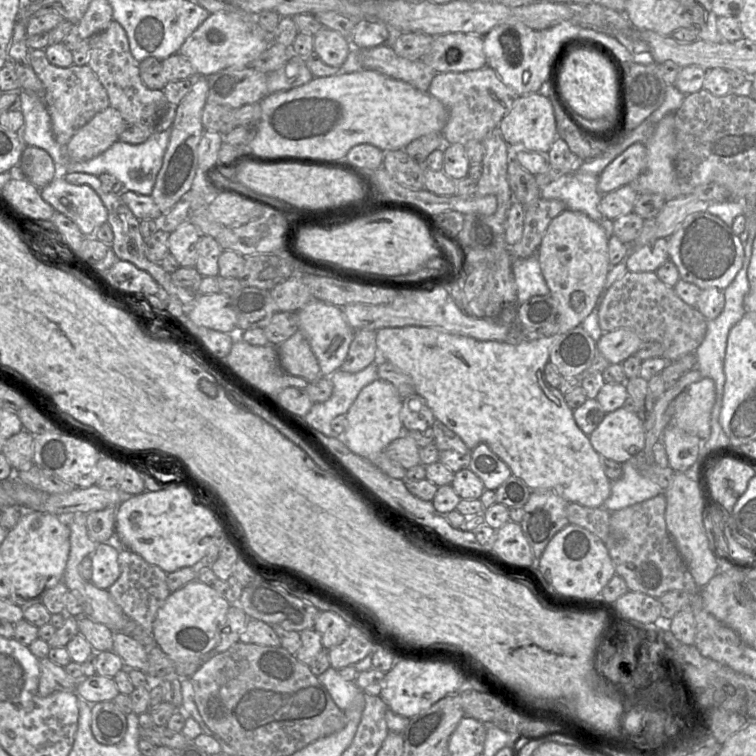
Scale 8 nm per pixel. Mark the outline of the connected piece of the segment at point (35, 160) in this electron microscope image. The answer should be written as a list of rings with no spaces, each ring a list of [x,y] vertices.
[[[35,146],[25,147],[19,168],[23,177],[38,189],[44,188],[59,175],[59,169],[48,152]]]

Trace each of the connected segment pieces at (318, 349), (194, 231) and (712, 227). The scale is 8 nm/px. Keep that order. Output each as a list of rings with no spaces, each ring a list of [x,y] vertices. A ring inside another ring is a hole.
[[[312,298],[299,311],[299,330],[303,332],[317,358],[321,375],[330,377],[345,360],[354,337],[341,307]]]
[[[190,222],[183,223],[169,234],[168,252],[180,267],[195,267],[200,231]]]
[[[706,211],[688,215],[667,239],[669,260],[677,266],[680,279],[694,283],[701,290],[718,288],[723,291],[733,281],[743,265],[744,248],[739,237],[722,219]]]

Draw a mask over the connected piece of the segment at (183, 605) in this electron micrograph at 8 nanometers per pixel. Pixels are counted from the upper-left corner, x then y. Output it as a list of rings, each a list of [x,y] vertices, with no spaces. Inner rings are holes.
[[[198,580],[171,592],[153,623],[155,644],[176,662],[195,661],[213,650],[220,641],[231,604],[213,587]]]

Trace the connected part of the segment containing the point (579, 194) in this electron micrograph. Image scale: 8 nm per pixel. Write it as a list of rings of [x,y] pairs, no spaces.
[[[579,170],[564,174],[541,189],[542,198],[561,200],[569,210],[583,212],[598,223],[603,220],[599,211],[603,195],[598,190],[598,176]]]

